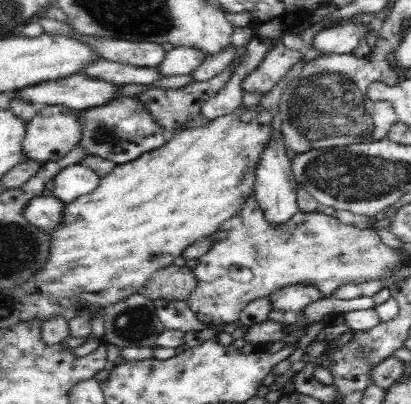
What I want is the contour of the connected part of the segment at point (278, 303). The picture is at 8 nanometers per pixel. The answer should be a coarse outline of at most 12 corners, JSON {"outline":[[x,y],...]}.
{"outline":[[307,283],[283,286],[268,295],[273,311],[303,310],[323,297]]}

